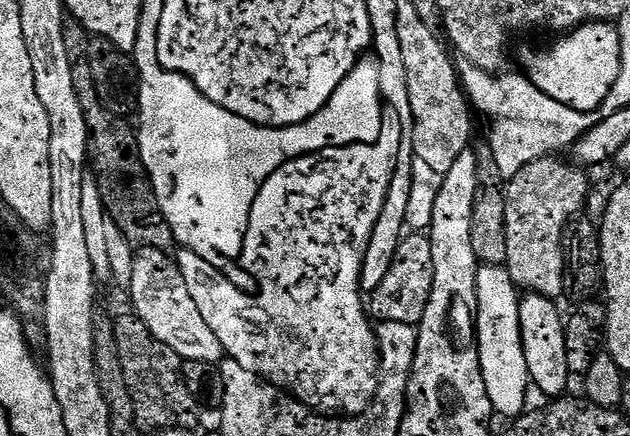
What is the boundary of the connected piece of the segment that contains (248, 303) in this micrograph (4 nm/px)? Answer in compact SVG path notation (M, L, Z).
M329 114L321 117L317 125L325 125L325 129L317 129L317 141L319 147L314 153L304 153L301 157L296 157L294 161L284 161L272 175L261 184L261 189L257 193L257 198L248 206L249 226L245 229L245 246L240 246L239 257L245 260L245 269L257 280L257 285L261 288L258 297L252 297L249 293L244 293L231 278L222 270L216 269L207 259L199 259L190 249L181 249L176 254L177 266L181 269L183 283L187 283L187 292L191 294L191 300L195 302L195 307L199 307L199 312L203 315L203 320L207 322L207 327L215 331L215 339L225 349L225 357L239 367L259 375L264 381L270 381L272 385L279 389L284 389L290 397L297 398L303 402L310 411L316 411L322 415L344 415L346 418L360 417L370 405L373 404L379 393L379 374L381 371L381 352L377 350L377 334L374 322L371 320L366 302L363 300L361 288L361 268L365 262L365 252L369 246L371 235L375 227L381 220L381 212L385 206L385 200L389 194L389 184L393 178L393 173L397 170L397 156L401 146L403 136L403 126L401 120L396 115L389 115L386 121L353 121L348 125L345 119L329 121Z

